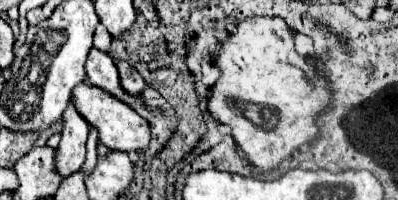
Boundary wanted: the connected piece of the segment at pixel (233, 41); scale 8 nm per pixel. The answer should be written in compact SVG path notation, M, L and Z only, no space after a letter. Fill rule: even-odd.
M245 18L237 24L235 32L229 34L225 42L221 42L221 50L213 54L213 64L221 70L219 80L211 86L211 94L207 100L207 110L209 114L219 120L221 124L231 128L231 136L237 144L237 148L245 154L247 162L261 172L277 168L287 156L291 156L301 144L309 144L319 136L319 128L315 124L315 116L329 106L329 88L323 78L313 74L313 64L309 58L301 56L293 48L293 32L287 28L287 24L281 18ZM231 100L239 102L253 102L259 106L269 108L271 112L277 114L277 124L267 128L253 124L247 120L235 106L231 106Z

